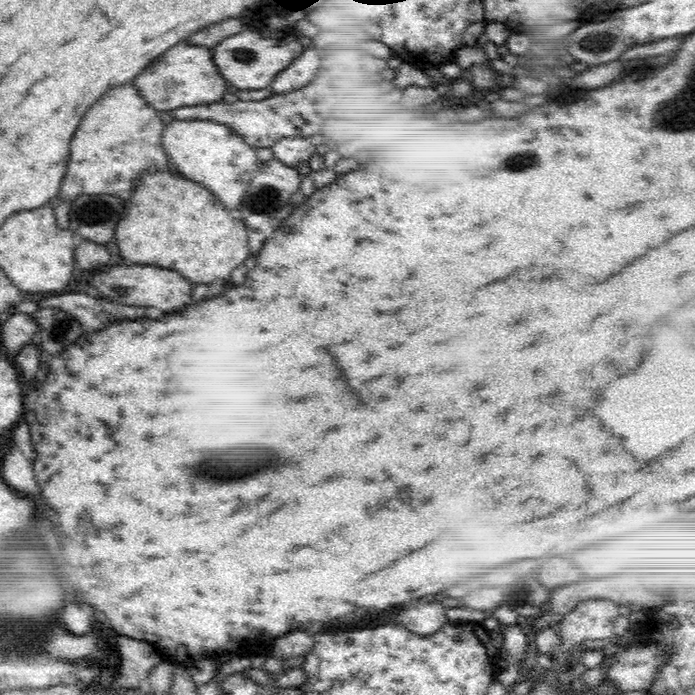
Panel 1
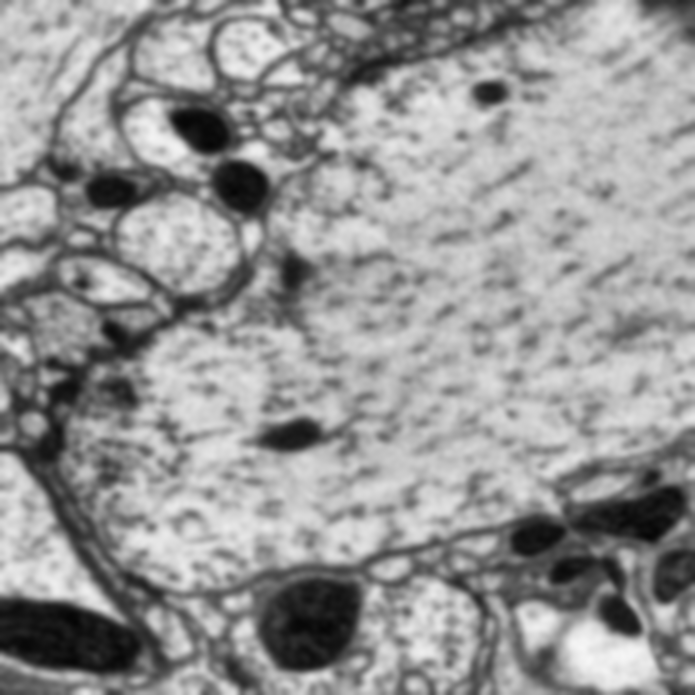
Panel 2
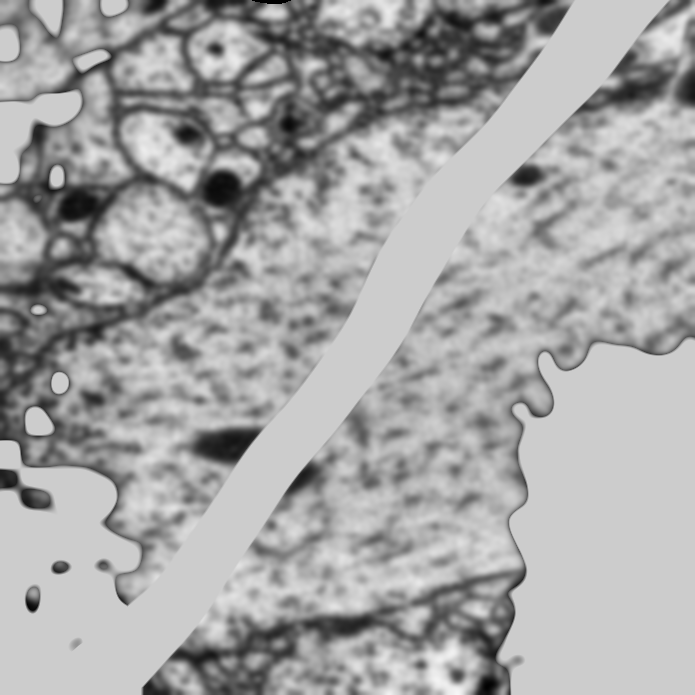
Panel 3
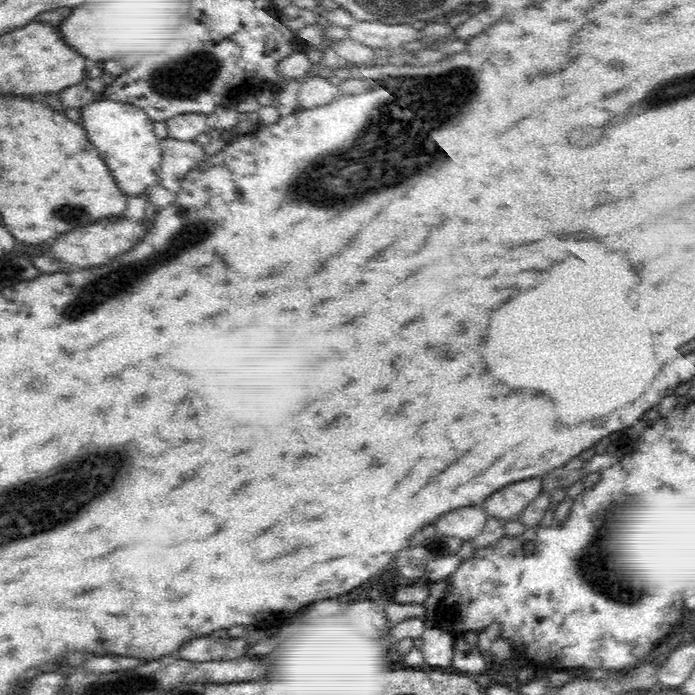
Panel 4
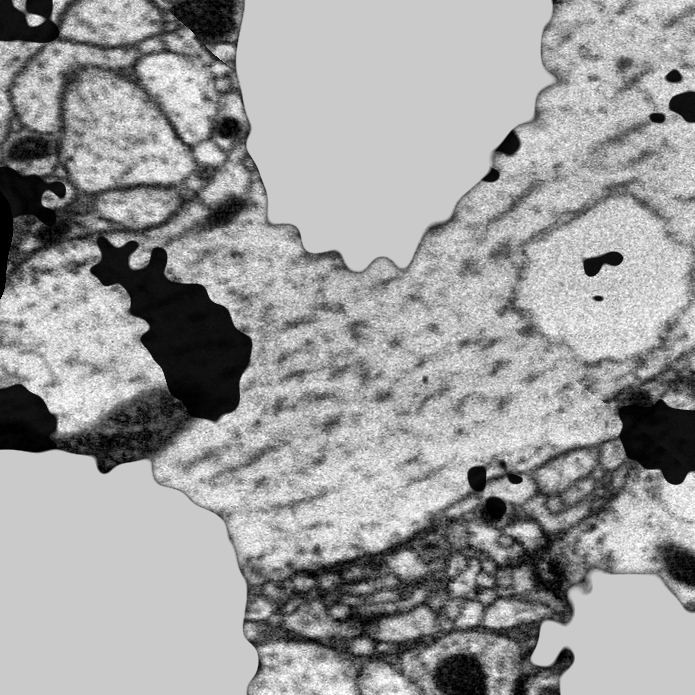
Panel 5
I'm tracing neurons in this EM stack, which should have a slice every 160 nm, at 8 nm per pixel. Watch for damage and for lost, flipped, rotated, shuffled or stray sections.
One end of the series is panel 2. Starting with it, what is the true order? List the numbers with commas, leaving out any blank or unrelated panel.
2, 3, 1, 5, 4

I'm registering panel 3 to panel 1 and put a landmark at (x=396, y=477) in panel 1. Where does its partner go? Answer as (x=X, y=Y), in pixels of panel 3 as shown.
(x=389, y=491)

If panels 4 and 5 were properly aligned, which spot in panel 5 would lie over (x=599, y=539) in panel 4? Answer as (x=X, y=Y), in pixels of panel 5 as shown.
(x=643, y=508)

